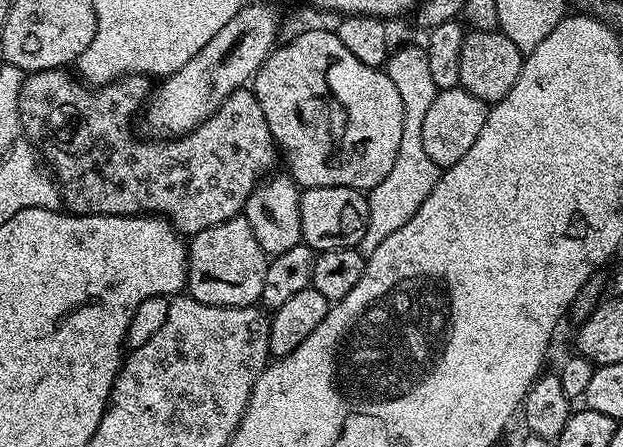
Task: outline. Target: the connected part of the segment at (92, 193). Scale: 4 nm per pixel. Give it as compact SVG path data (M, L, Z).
M60 68L30 73L22 83L18 110L22 112L22 130L60 190L61 204L75 215L157 215L166 218L179 233L193 235L239 216L259 184L258 176L271 172L274 153L276 157L274 136L268 131L268 119L264 119L264 111L249 88L228 95L221 107L191 133L177 139L137 141L129 121L138 109L137 97L151 92L151 82L145 76L126 75L113 82L115 93L110 97L110 114L102 117L102 97L98 94L101 92L87 87L73 72L66 72L70 71Z

